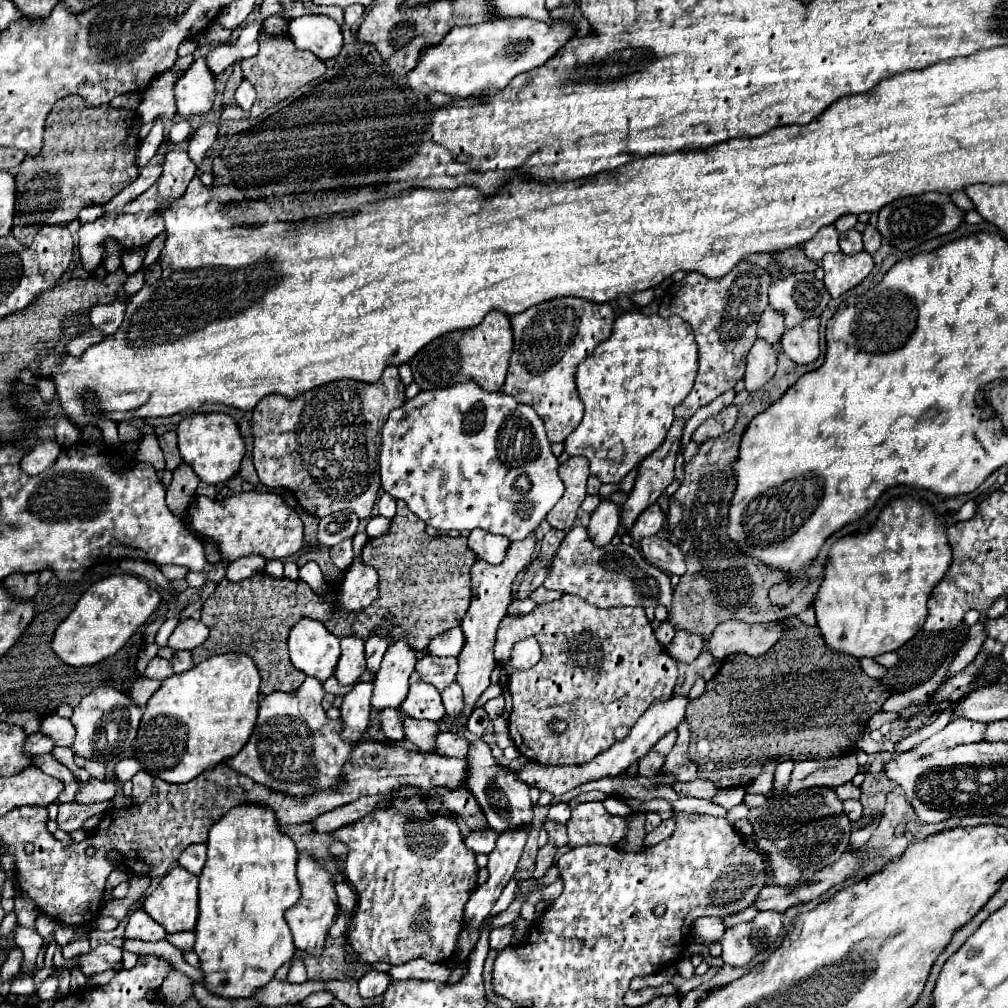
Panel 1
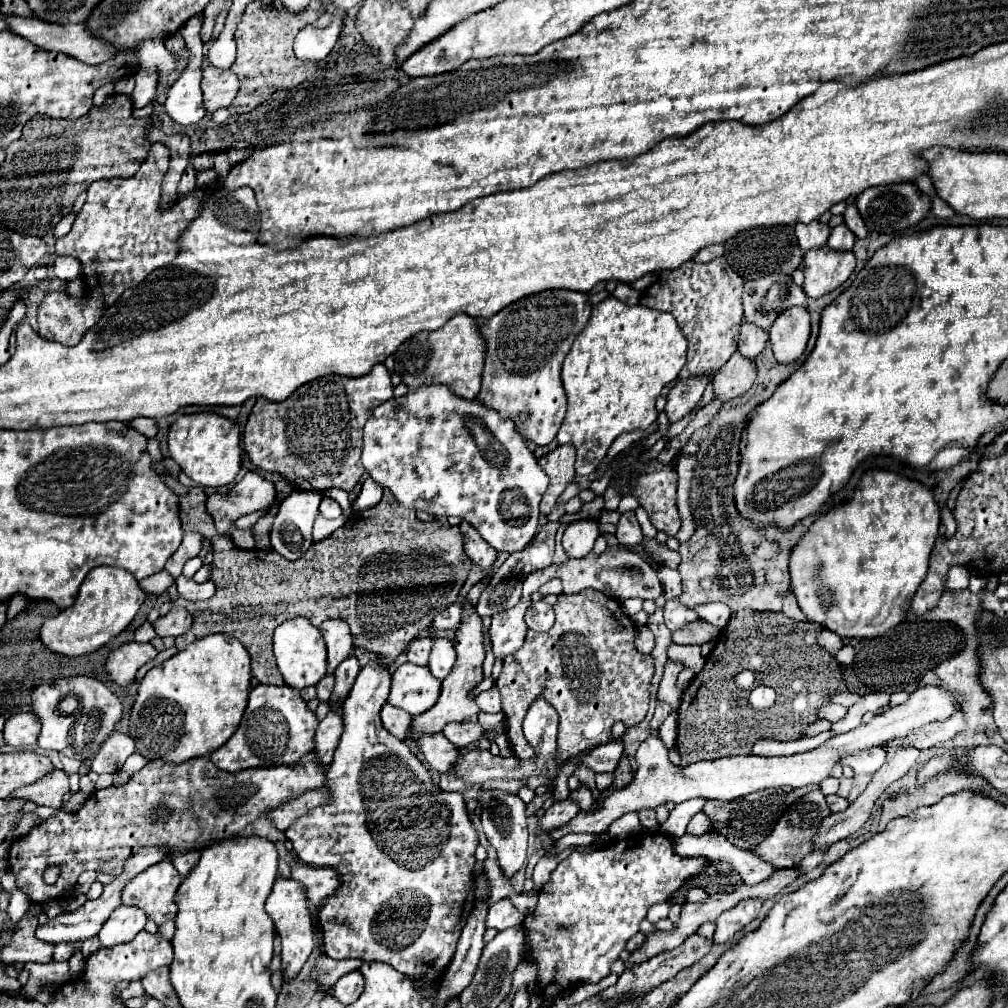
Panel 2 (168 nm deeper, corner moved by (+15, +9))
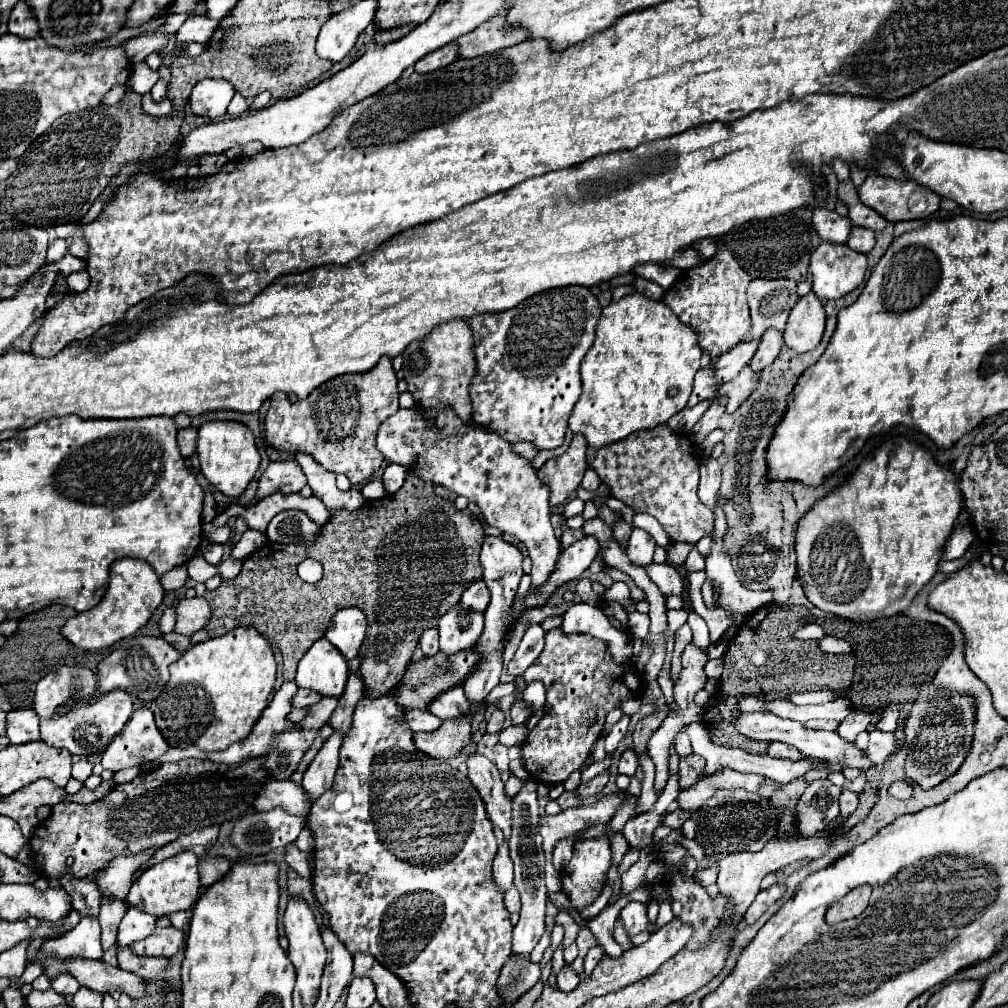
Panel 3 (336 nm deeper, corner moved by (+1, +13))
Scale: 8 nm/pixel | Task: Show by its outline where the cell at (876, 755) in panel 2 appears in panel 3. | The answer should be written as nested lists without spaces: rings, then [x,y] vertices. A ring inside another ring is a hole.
[[[771,712],[739,714],[737,720],[735,720],[735,726],[737,726],[737,732],[739,732],[741,736],[753,738],[753,740],[763,740],[763,742],[779,740],[779,742],[785,742],[785,744],[795,746],[803,756],[809,756],[809,758],[821,758],[821,760],[827,760],[827,762],[841,762],[841,764],[851,766],[851,768],[871,768],[871,766],[873,766],[873,764],[867,760],[867,756],[865,756],[853,742],[843,740],[837,732],[809,730],[809,728],[805,728],[801,722],[783,720],[783,718],[779,718],[779,716],[771,714]]]

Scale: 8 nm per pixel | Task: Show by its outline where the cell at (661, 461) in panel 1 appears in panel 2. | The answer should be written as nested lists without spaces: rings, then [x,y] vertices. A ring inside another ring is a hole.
[[[691,378],[689,382],[679,382],[671,388],[671,392],[667,394],[667,406],[665,406],[669,424],[681,420],[699,404],[709,380],[711,378]]]

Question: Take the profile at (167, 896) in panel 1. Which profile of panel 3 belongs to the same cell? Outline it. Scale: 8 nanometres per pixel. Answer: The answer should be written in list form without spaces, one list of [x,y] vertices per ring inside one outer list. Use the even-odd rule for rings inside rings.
[[[181,852],[173,858],[167,858],[159,864],[153,864],[151,868],[147,868],[137,882],[131,886],[129,894],[127,894],[127,906],[135,906],[141,908],[147,914],[153,916],[169,916],[173,912],[179,910],[189,910],[199,896],[199,870],[197,870],[199,858],[191,852]]]

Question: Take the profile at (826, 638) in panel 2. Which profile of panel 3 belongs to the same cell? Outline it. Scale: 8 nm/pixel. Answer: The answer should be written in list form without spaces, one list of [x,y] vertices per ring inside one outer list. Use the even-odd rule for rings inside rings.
[[[805,624],[793,634],[795,640],[811,640],[811,638],[817,640],[817,638],[823,638],[823,636],[825,636],[825,630],[819,624]]]

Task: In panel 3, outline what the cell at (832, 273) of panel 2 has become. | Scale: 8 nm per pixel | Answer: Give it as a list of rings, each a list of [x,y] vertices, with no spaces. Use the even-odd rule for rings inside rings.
[[[821,242],[811,254],[809,270],[813,276],[813,292],[821,300],[841,298],[865,280],[867,256],[851,250],[847,244]]]

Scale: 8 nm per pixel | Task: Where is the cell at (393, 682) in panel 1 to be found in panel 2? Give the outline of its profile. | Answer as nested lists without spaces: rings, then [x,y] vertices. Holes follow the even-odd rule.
[[[369,660],[361,668],[343,704],[345,730],[327,770],[331,802],[297,818],[285,834],[305,864],[333,868],[339,874],[341,886],[325,900],[319,912],[325,954],[333,960],[377,960],[409,978],[425,978],[431,984],[439,982],[449,966],[465,918],[473,908],[471,870],[479,842],[463,796],[439,790],[431,782],[429,766],[425,766],[405,742],[383,728],[379,710],[387,702],[389,686],[391,672],[381,662]]]

